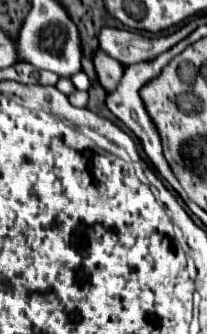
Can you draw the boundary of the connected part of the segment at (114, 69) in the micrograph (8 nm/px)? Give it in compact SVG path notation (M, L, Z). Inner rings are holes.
M98 48L94 54L94 70L96 70L96 76L98 76L98 80L106 92L114 90L118 86L122 74L124 74L122 64L108 56L102 48Z

